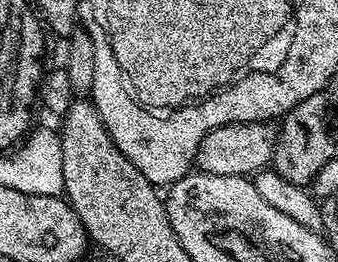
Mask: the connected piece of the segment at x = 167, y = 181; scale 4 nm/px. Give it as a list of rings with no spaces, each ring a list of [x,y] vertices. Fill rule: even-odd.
[[[90,23],[88,30],[95,46],[95,78],[91,89],[93,105],[99,110],[99,118],[103,118],[103,126],[117,149],[155,186],[168,186],[190,175],[196,152],[209,131],[231,123],[273,122],[297,105],[298,93],[289,92],[288,79],[261,80],[256,84],[246,82],[245,87],[218,96],[202,108],[189,109],[181,113],[179,119],[158,123],[146,116],[127,87],[125,75],[115,54],[111,52],[111,46],[105,45],[102,28]]]

